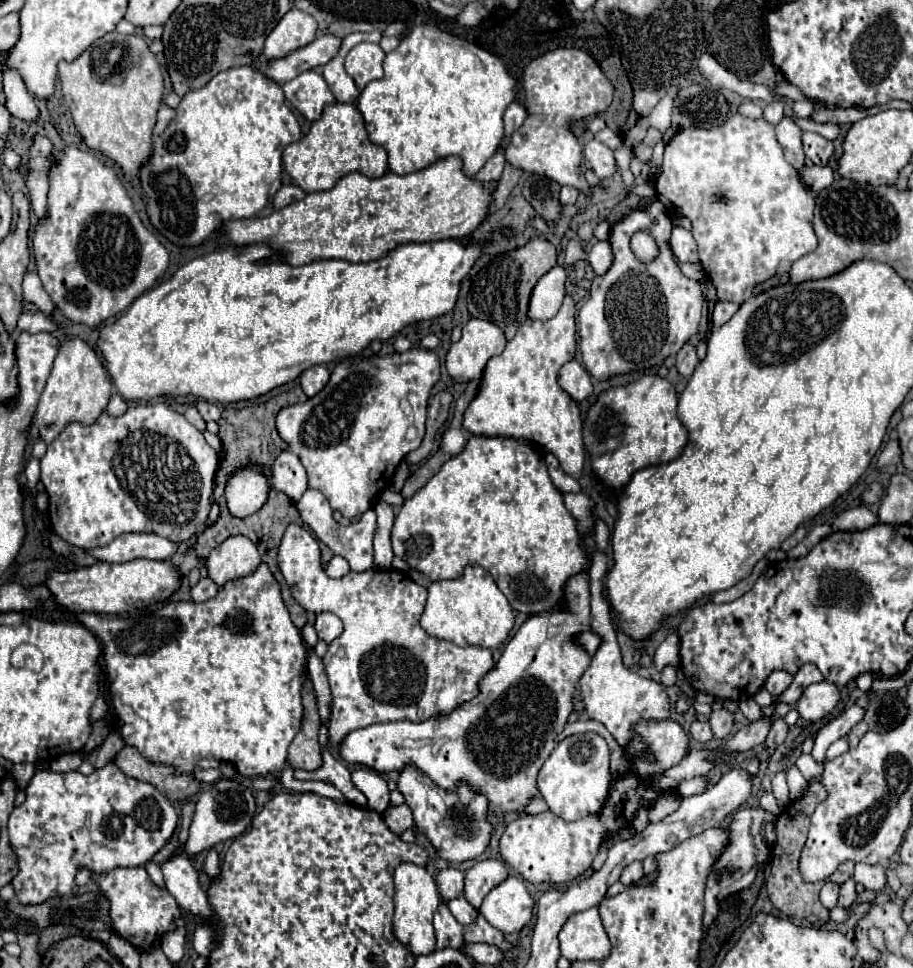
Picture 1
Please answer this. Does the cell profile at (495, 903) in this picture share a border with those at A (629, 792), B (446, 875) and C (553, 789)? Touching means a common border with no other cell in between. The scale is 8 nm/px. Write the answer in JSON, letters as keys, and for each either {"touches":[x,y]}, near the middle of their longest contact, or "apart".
{"A":{"touches":[521,878]},"B":"apart","C":"apart"}

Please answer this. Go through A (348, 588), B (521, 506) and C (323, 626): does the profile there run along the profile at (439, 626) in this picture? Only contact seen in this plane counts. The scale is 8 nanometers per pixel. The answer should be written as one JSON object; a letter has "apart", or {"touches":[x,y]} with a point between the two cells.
{"A":{"touches":[442,639]},"B":{"touches":[490,576]},"C":"apart"}

